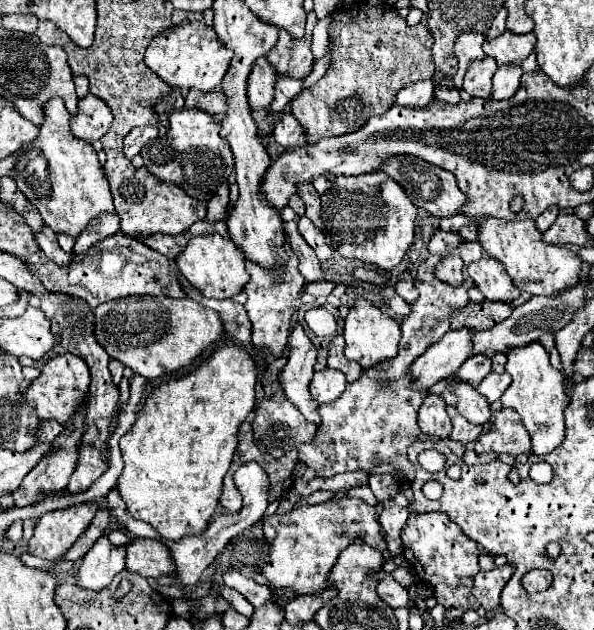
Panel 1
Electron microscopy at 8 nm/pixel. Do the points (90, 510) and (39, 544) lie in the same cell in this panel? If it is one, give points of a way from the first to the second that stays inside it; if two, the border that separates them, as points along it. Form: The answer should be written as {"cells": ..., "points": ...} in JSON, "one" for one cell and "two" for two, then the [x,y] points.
{"cells":"one","points":[[62,528]]}

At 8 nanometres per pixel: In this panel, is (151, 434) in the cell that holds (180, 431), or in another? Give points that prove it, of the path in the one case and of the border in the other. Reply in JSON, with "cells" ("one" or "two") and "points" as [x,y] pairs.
{"cells":"one","points":[[165,430]]}

